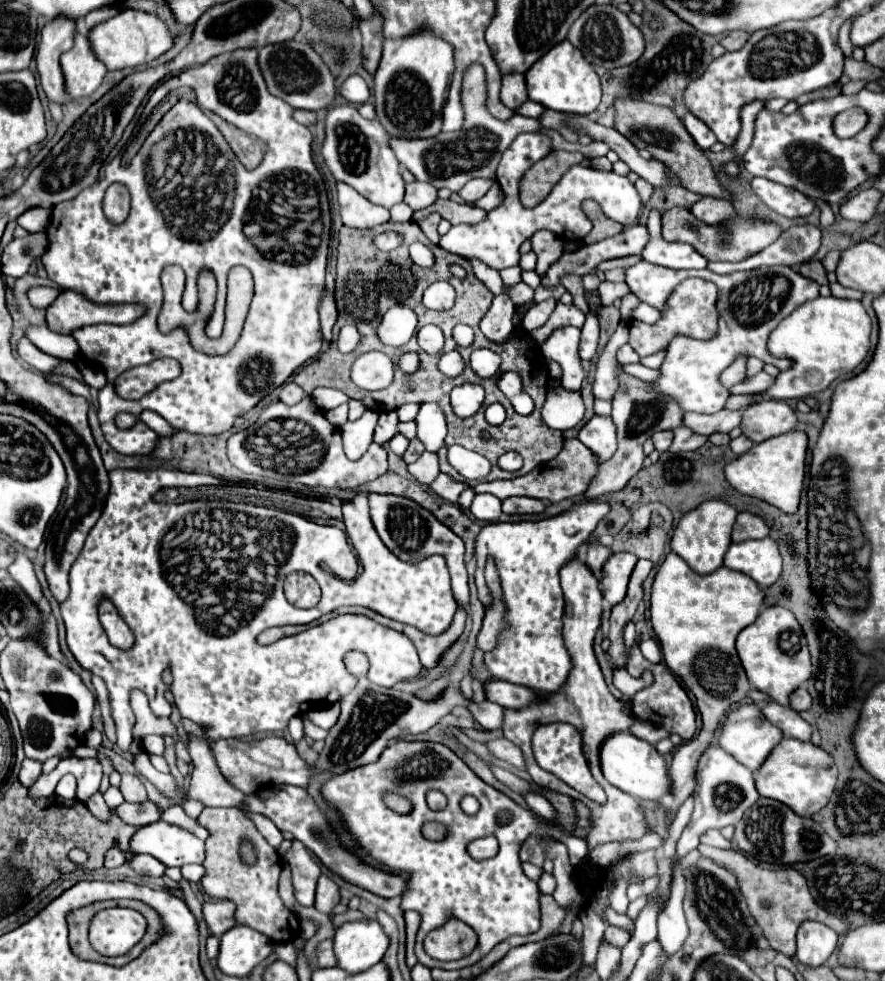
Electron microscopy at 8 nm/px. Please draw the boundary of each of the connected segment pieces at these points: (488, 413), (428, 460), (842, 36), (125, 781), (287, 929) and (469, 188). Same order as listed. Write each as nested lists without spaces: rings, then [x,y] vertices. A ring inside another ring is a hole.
[[[493,403],[485,409],[485,418],[491,425],[500,425],[506,419],[506,411],[499,403]]]
[[[428,451],[422,453],[422,457],[420,457],[416,463],[408,465],[408,473],[410,473],[418,483],[430,485],[430,483],[438,477],[438,473],[440,473],[440,469],[438,469],[438,457],[436,457],[436,455],[430,455]]]
[[[855,17],[846,21],[839,30],[838,45],[841,48],[843,54],[847,57],[852,56],[854,46],[850,41],[850,29]]]
[[[122,773],[120,791],[122,791],[124,799],[130,801],[130,803],[144,803],[144,801],[148,801],[148,797],[146,797],[146,789],[144,789],[144,785],[142,785],[140,775]]]
[[[206,807],[198,821],[210,831],[212,837],[206,839],[206,875],[202,879],[202,887],[210,897],[230,899],[236,903],[236,921],[240,925],[248,925],[268,939],[276,943],[286,943],[288,939],[298,937],[298,917],[290,909],[284,907],[278,895],[278,877],[282,871],[280,855],[268,841],[258,833],[252,819],[248,819],[240,809],[210,809]],[[240,843],[252,843],[256,851],[256,863],[246,865],[240,857]]]
[[[472,179],[468,181],[462,189],[460,189],[460,197],[466,201],[466,203],[476,203],[480,197],[484,197],[488,193],[488,189],[494,185],[492,179]]]

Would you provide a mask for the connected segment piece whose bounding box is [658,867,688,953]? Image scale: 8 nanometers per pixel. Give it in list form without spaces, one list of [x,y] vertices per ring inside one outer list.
[[[676,867],[670,899],[658,917],[658,937],[666,953],[678,951],[678,947],[682,947],[682,939],[686,939],[688,925],[682,911],[682,895],[684,895],[684,877],[682,877],[682,869]]]

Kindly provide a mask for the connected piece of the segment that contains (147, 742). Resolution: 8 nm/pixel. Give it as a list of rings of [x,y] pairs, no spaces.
[[[146,735],[142,739],[142,745],[146,753],[156,753],[156,755],[164,753],[164,739],[160,735]]]

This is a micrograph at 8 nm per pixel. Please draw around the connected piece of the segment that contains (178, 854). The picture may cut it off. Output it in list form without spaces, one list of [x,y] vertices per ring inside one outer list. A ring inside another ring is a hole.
[[[166,821],[140,827],[130,849],[132,853],[148,853],[166,863],[166,867],[182,867],[186,863],[204,861],[204,841],[180,825],[170,825]]]

